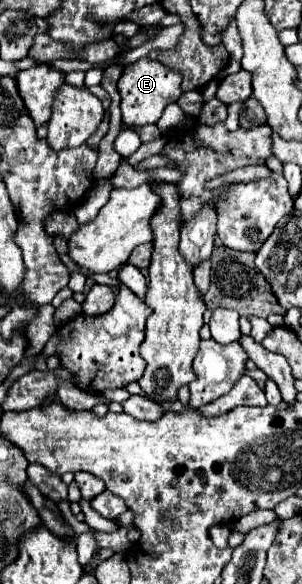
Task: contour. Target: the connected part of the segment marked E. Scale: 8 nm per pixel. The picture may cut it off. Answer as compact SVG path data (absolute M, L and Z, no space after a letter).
M143 57L137 63L123 67L123 73L117 81L117 91L121 95L123 123L127 127L129 125L143 127L143 125L149 125L149 123L157 123L159 117L163 115L165 107L181 97L181 75L167 69L165 65L151 61L149 57Z

